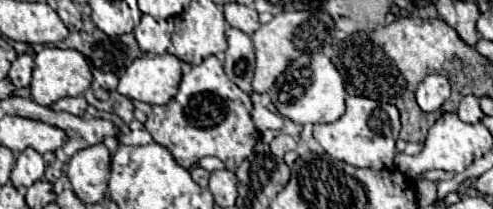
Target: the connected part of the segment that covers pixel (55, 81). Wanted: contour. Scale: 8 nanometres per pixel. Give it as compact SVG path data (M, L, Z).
M45 46L35 56L35 70L33 70L33 80L31 80L31 100L35 100L41 106L51 106L65 96L83 94L91 86L91 82L93 82L93 74L81 52Z

